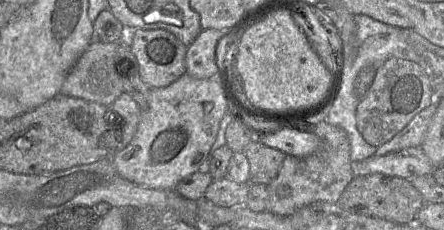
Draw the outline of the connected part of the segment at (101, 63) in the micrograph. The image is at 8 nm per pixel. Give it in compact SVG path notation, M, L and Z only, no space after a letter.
M119 41L111 43L91 42L67 74L59 94L104 106L111 105L124 92L121 78L115 68L118 45Z

